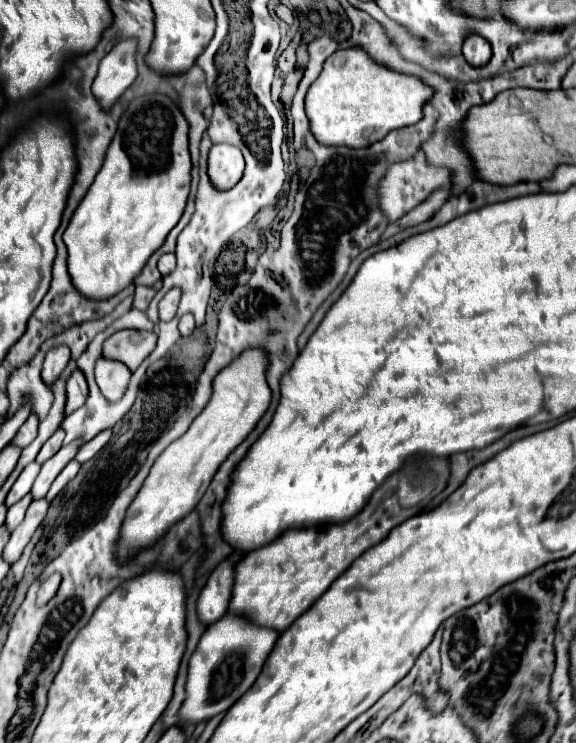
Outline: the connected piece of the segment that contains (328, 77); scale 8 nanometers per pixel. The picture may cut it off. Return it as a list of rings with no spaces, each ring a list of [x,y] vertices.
[[[347,48],[333,52],[319,78],[311,84],[305,98],[305,112],[311,120],[311,132],[321,144],[367,148],[385,138],[389,130],[417,124],[423,118],[423,106],[433,96],[433,88],[425,86],[417,76],[395,72],[377,64],[363,48]]]

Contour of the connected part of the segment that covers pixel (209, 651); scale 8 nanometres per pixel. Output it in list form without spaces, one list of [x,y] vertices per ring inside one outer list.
[[[229,612],[215,624],[209,624],[197,644],[197,650],[189,660],[189,678],[185,686],[187,698],[179,716],[185,722],[203,722],[231,708],[261,674],[261,668],[277,638],[279,632],[273,632],[269,628],[257,628],[257,624],[241,620],[241,616],[229,616]]]

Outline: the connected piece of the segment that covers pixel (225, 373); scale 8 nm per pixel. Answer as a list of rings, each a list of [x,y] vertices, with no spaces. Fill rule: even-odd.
[[[247,348],[225,366],[213,380],[213,394],[203,412],[193,420],[189,430],[169,444],[151,466],[143,488],[127,510],[119,556],[125,560],[137,550],[157,542],[175,522],[185,518],[205,494],[211,478],[221,462],[249,436],[271,402],[271,388],[267,384],[267,352],[263,348]]]

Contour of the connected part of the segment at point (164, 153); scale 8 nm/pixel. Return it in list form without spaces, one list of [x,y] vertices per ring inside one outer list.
[[[145,94],[145,96],[137,96],[129,102],[125,114],[121,116],[119,120],[119,128],[107,148],[107,154],[105,154],[105,160],[103,160],[103,166],[101,170],[97,172],[95,176],[95,182],[91,184],[89,192],[85,194],[83,202],[79,204],[79,208],[75,210],[65,234],[63,234],[63,242],[69,250],[69,274],[71,274],[71,280],[73,284],[85,294],[85,296],[91,296],[91,298],[97,298],[97,300],[103,300],[103,298],[109,298],[109,296],[115,296],[117,292],[121,292],[127,284],[133,282],[133,278],[143,270],[145,262],[149,260],[149,256],[165,242],[167,234],[171,232],[171,228],[179,222],[179,218],[183,216],[183,210],[187,206],[187,198],[189,198],[189,190],[191,190],[191,158],[189,158],[189,122],[185,120],[185,116],[179,112],[179,106],[165,94]]]

